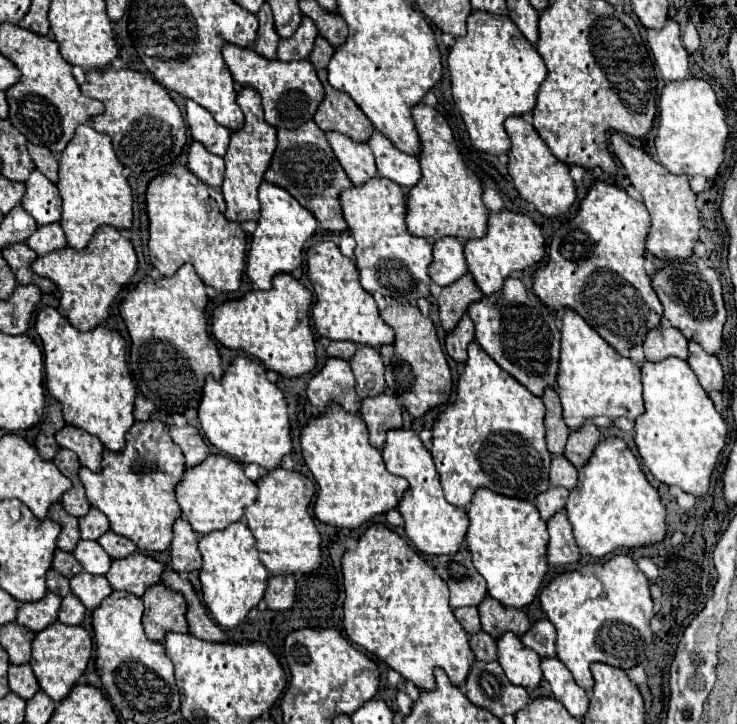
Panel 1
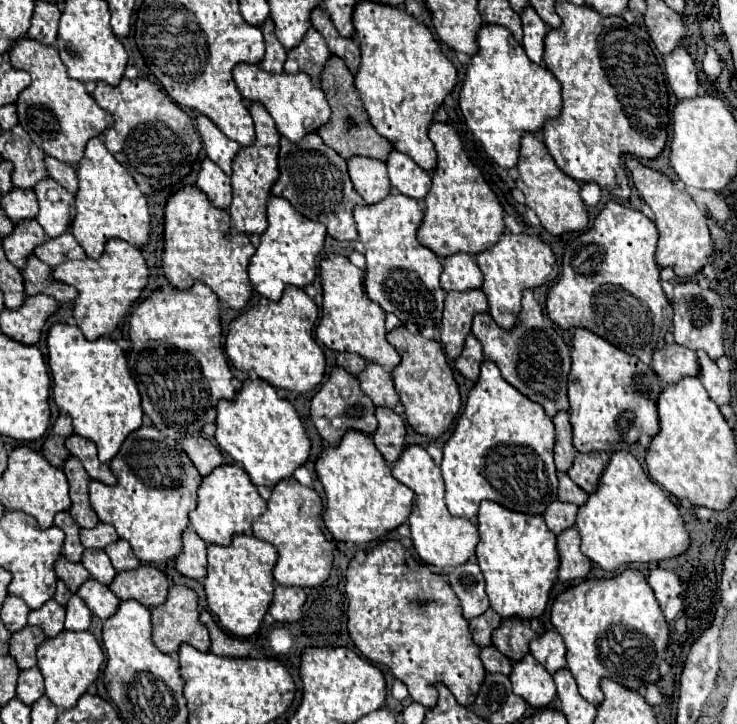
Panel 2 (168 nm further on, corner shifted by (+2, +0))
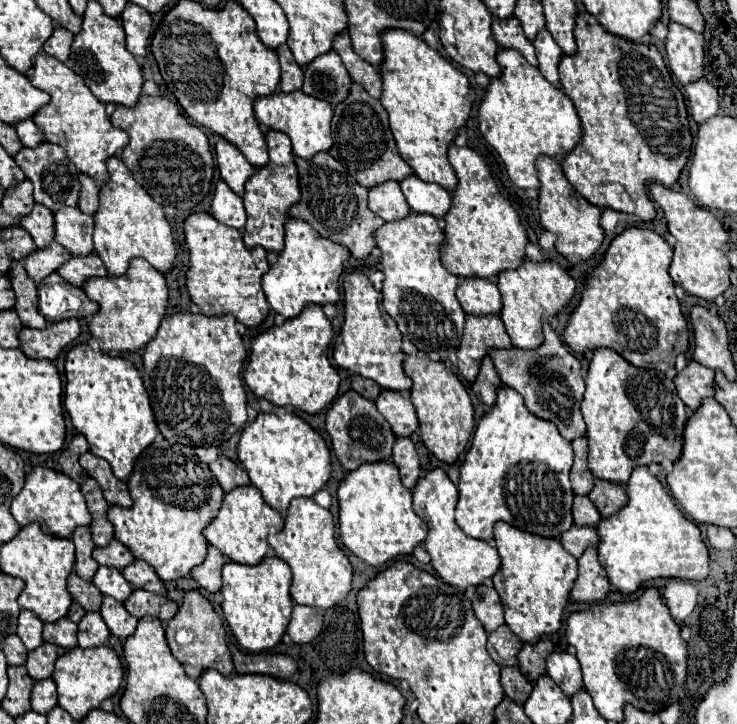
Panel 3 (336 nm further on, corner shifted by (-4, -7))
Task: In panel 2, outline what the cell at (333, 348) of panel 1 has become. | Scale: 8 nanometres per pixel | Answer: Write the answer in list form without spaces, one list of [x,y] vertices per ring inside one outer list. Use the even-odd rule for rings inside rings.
[[[338,353],[336,363],[338,363],[340,367],[344,367],[344,369],[346,369],[348,373],[352,373],[352,375],[358,375],[358,373],[364,369],[364,365],[366,365],[364,357],[354,355],[354,353]]]

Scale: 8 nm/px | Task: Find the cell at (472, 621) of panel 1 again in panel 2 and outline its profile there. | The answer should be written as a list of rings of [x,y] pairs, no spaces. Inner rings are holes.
[[[488,609],[486,613],[482,613],[480,617],[468,621],[470,623],[470,633],[472,633],[472,639],[478,647],[486,647],[486,645],[492,645],[490,641],[490,633],[500,625],[500,615],[494,613],[492,609]]]

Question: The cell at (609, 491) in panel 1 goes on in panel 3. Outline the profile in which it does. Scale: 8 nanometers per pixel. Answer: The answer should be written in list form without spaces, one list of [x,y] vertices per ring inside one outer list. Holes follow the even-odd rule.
[[[638,466],[628,480],[626,492],[630,502],[618,514],[598,524],[598,558],[610,582],[622,594],[634,594],[644,582],[654,578],[704,580],[710,572],[708,548],[702,542],[698,526],[676,508],[664,484],[646,466]]]

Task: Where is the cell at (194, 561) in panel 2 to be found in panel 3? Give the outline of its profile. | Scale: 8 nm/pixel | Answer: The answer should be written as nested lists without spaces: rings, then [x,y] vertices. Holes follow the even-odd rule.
[[[214,546],[208,548],[208,556],[206,560],[196,566],[192,570],[192,578],[208,592],[216,594],[222,588],[222,564],[226,562],[226,558],[222,556],[222,552]]]

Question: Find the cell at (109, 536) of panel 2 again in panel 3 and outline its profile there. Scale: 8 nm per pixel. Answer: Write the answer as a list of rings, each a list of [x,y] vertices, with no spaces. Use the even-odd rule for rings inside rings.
[[[112,540],[106,548],[96,548],[94,550],[94,560],[100,564],[100,566],[112,566],[112,568],[126,568],[134,562],[134,556],[130,554],[130,550],[118,542],[118,540]]]

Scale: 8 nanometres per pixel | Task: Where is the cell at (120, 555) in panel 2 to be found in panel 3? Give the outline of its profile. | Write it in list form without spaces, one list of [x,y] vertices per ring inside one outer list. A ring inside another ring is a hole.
[[[136,560],[134,564],[126,566],[122,570],[122,576],[134,586],[134,588],[142,588],[142,590],[148,590],[152,594],[162,594],[166,596],[166,588],[164,588],[164,582],[158,580],[158,576],[154,574],[154,570],[142,562],[142,560]]]

